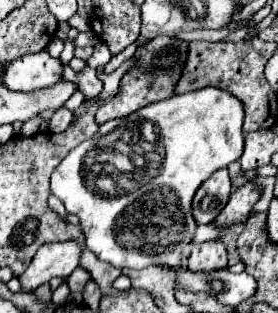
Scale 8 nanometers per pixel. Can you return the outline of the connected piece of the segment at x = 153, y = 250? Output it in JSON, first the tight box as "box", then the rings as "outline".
{"box":[51,87,243,269],"outline":[[[207,87],[207,89],[199,89],[185,94],[173,95],[169,99],[163,99],[159,103],[151,103],[123,119],[113,119],[109,123],[103,123],[99,127],[99,131],[83,141],[81,145],[77,145],[53,171],[51,175],[51,193],[63,201],[65,209],[73,215],[79,217],[79,227],[85,235],[87,241],[87,249],[93,251],[97,255],[97,259],[117,267],[117,269],[145,269],[149,265],[157,265],[157,267],[169,267],[169,269],[177,269],[183,257],[183,251],[189,247],[189,243],[195,237],[195,229],[197,229],[197,221],[191,215],[191,201],[195,191],[201,187],[201,183],[205,183],[217,169],[227,167],[229,163],[237,161],[243,155],[243,104],[239,99],[233,97],[230,93],[223,93],[215,87]]]}

